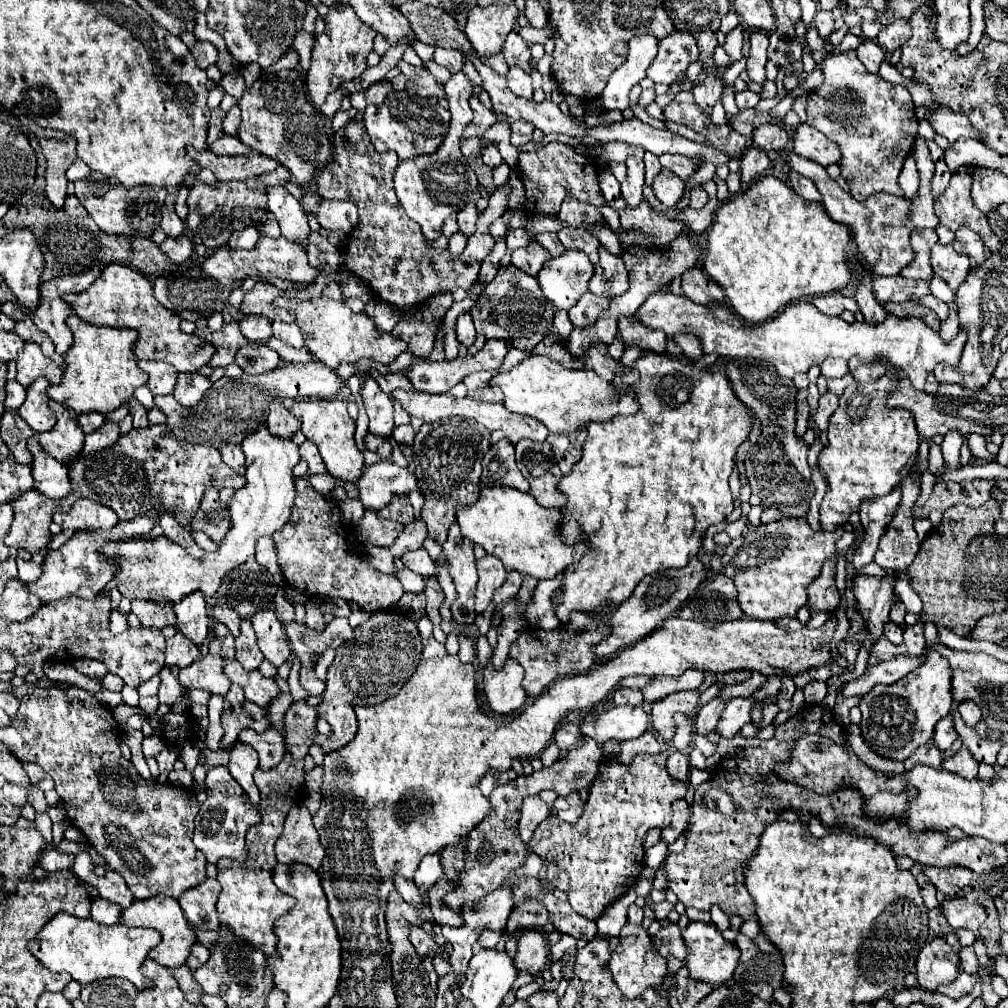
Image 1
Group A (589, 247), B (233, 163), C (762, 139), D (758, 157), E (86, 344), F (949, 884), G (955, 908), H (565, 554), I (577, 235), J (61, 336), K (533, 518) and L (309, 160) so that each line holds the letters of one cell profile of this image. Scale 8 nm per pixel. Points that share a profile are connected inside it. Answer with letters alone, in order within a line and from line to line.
A I
B
C
D
E
F
G
H K
J
L

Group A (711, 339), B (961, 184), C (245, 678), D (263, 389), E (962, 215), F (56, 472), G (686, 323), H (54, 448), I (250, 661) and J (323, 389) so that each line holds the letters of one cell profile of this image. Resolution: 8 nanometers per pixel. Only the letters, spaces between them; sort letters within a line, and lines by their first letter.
A G
B E
C
D J
F
H
I

